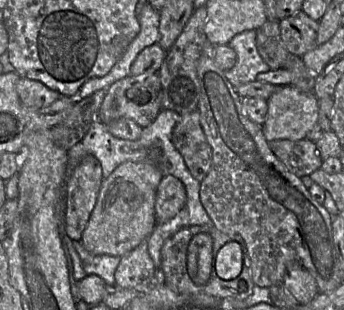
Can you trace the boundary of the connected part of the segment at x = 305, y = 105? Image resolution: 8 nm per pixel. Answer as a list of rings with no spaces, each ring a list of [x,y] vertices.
[[[287,85],[279,86],[268,101],[268,113],[262,124],[268,142],[276,139],[304,139],[318,121],[318,98]]]

